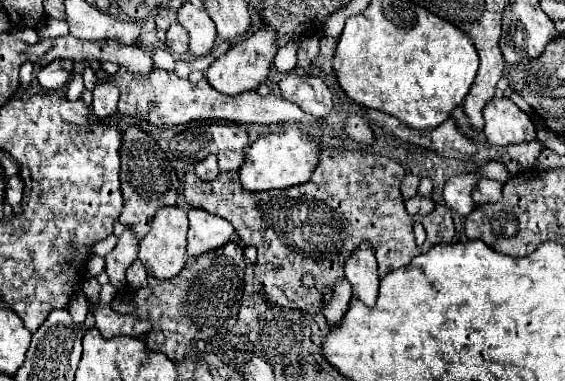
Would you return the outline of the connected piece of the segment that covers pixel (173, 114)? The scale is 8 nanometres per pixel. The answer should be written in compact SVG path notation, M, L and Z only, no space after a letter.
M118 68L112 76L112 84L120 90L118 110L126 116L138 116L154 122L156 126L178 126L190 120L230 120L238 124L278 124L278 122L298 122L310 128L322 128L312 116L308 116L296 104L284 100L282 96L270 92L268 96L260 96L258 92L242 92L236 96L224 96L210 86L206 78L200 82L190 82L186 78L178 78L174 72L156 70L148 76L136 76L126 68Z

